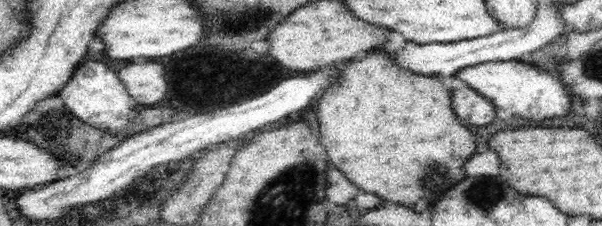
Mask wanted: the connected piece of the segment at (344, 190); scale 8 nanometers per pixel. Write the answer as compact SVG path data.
M385 46L368 51L360 59L352 59L343 62L341 70L343 70L343 75L339 78L339 81L334 83L331 87L324 89L323 95L318 100L318 106L316 106L316 122L319 129L320 143L325 148L330 162L327 166L326 173L326 198L340 208L345 208L346 206L353 205L353 198L358 194L358 189L362 188L364 192L376 194L384 201L402 205L406 204L406 206L410 206L412 209L416 202L424 196L425 192L425 198L432 200L432 202L428 203L428 206L433 207L436 198L440 197L452 184L456 184L458 180L464 178L464 170L462 170L462 168L464 168L466 160L474 154L474 148L476 148L476 138L474 138L474 134L470 134L470 130L460 122L456 113L452 111L451 92L444 88L442 81L440 81L437 76L414 74L396 65L396 61L390 59L390 50Z

